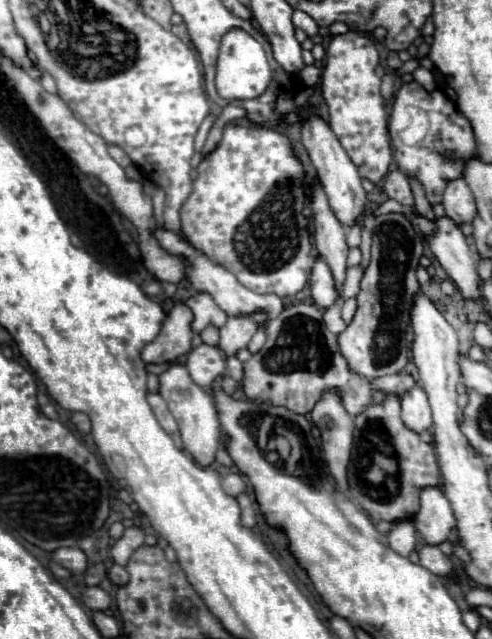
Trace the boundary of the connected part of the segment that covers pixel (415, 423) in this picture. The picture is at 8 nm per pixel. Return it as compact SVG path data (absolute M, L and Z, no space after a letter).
M420 386L412 388L402 396L402 422L406 424L406 428L418 434L432 428L432 412L428 406L428 398Z

